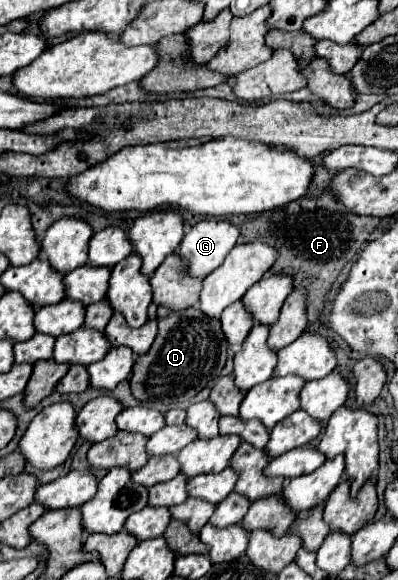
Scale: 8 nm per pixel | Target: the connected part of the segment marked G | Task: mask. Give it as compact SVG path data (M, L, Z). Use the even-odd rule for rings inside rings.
M210 218L194 224L180 244L180 254L186 258L190 274L204 278L216 270L238 242L238 236L238 226L228 220Z

